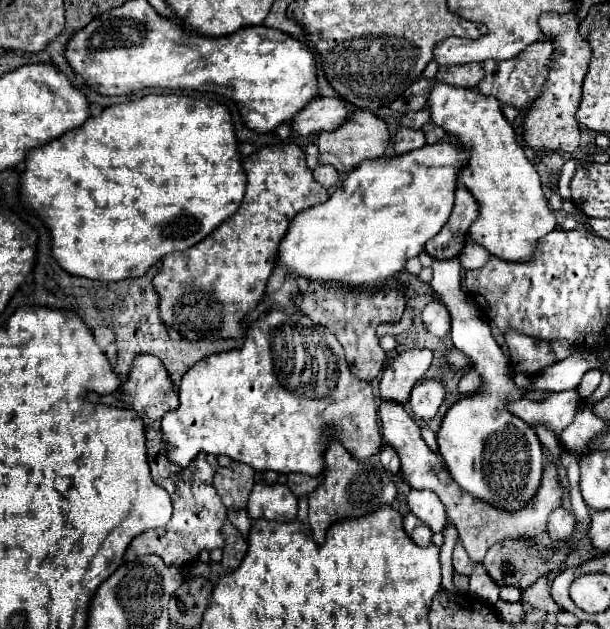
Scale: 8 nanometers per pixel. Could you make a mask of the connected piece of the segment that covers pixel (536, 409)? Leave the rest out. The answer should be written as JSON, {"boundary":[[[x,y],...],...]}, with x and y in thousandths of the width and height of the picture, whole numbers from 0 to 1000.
{"boundary":[[[926,620],[926,623],[907,623],[893,636],[854,633],[841,639],[834,652],[848,658],[854,668],[861,668],[867,677],[890,674],[897,684],[916,693],[916,687],[936,674],[949,639],[952,633],[946,620]]]}

